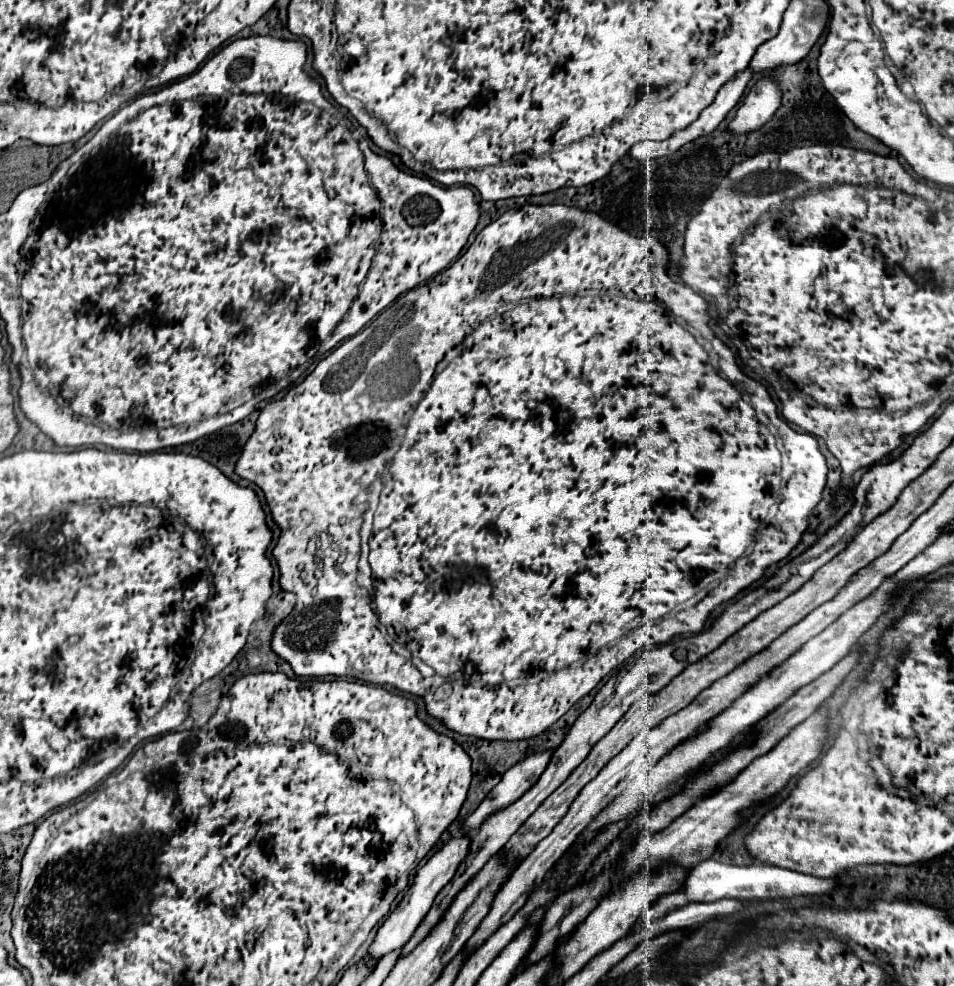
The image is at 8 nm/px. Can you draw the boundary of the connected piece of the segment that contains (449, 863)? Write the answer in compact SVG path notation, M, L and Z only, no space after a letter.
M466 836L452 838L450 842L446 842L446 844L418 870L412 886L404 892L400 904L386 916L386 920L384 920L382 926L378 928L376 938L374 938L374 942L370 944L370 948L368 948L368 958L370 958L370 962L380 962L386 954L396 952L396 950L402 950L402 948L406 946L406 942L412 938L412 934L414 934L414 930L418 928L418 924L424 920L424 916L426 916L428 910L432 908L432 902L434 902L436 894L450 882L450 878L454 876L458 864L466 858L468 846L470 846L470 838L466 838Z

